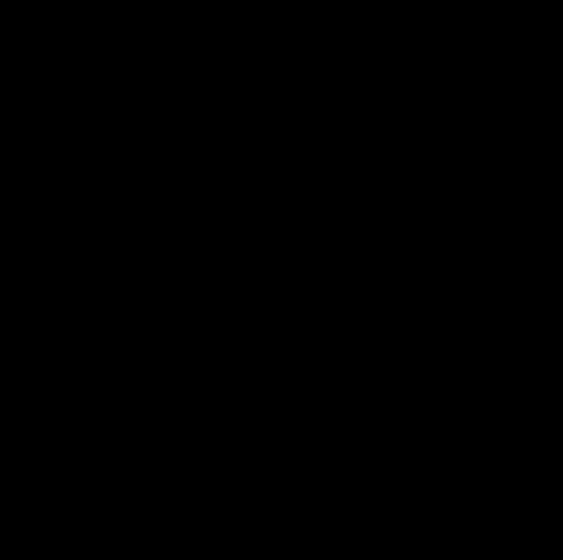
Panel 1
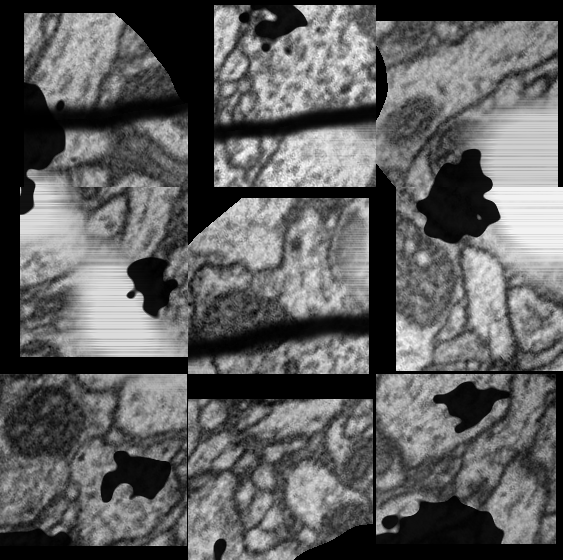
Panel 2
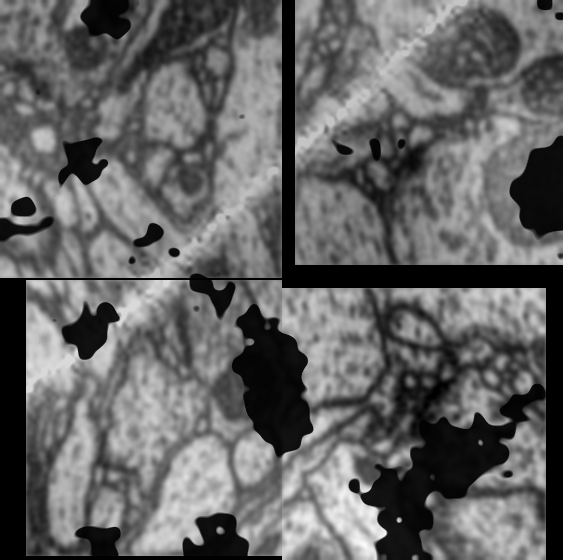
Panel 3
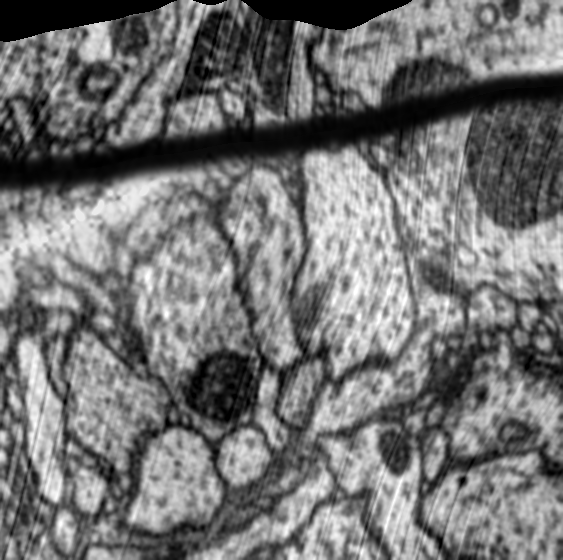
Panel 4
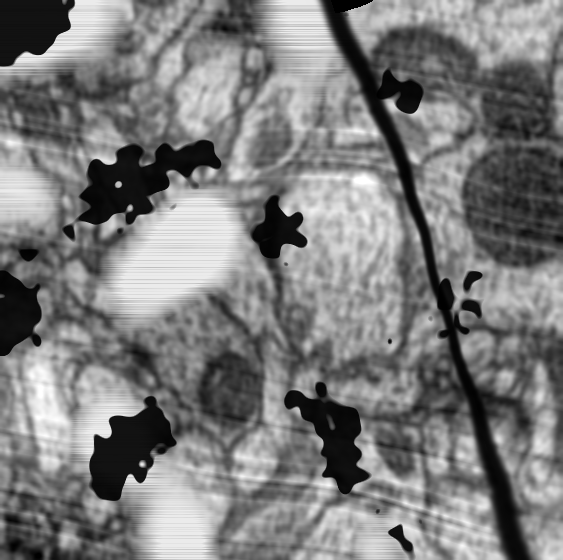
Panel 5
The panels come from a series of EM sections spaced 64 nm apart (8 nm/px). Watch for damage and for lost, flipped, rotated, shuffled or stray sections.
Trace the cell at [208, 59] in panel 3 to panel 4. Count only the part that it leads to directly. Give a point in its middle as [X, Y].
[234, 105]

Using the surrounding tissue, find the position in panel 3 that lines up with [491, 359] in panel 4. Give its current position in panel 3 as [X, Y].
[465, 400]

